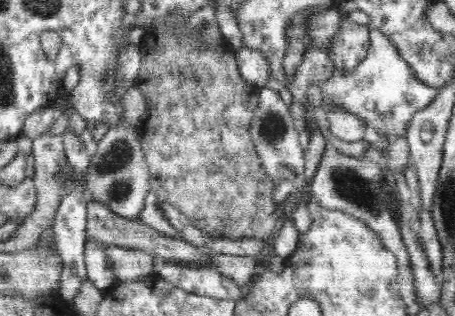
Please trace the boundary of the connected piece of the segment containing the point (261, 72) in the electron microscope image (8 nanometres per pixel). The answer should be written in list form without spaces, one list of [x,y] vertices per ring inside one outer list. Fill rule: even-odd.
[[[244,47],[236,53],[240,76],[248,83],[256,84],[259,88],[266,87],[270,77],[270,62],[260,51]]]

